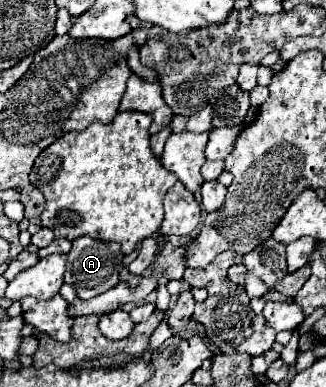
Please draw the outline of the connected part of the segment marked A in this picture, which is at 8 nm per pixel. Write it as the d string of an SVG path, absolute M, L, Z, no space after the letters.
M80 237L72 243L72 249L68 253L68 263L66 263L66 277L64 281L70 283L80 299L90 299L96 297L98 293L108 291L118 283L118 271L122 269L122 253L118 251L118 245L98 241L92 237Z

